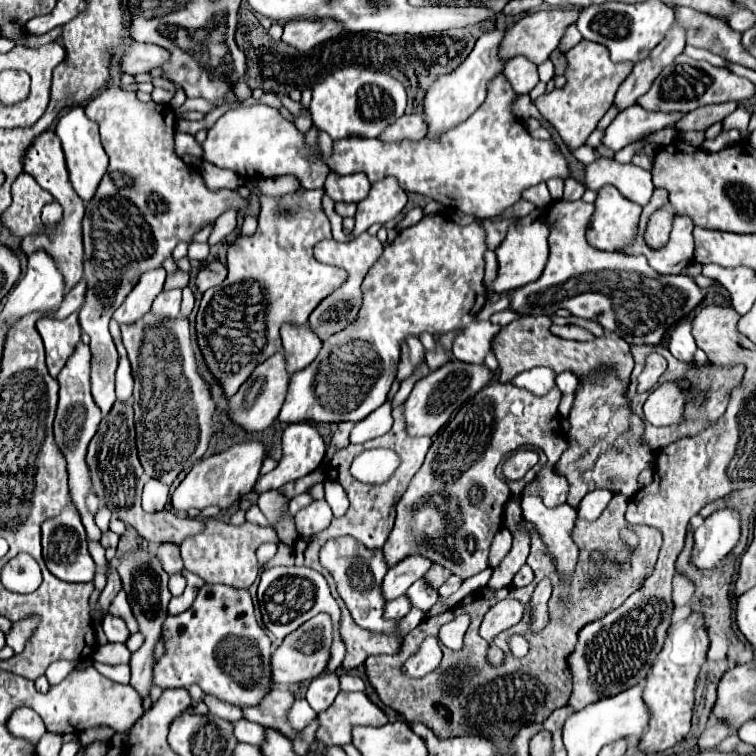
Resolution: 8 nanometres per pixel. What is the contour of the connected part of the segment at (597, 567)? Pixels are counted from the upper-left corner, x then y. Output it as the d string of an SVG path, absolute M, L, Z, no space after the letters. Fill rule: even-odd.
M616 494L616 498L610 500L610 504L606 506L606 510L600 514L598 520L594 520L594 522L588 522L582 518L576 520L576 526L572 530L572 540L578 544L580 556L578 556L578 564L576 564L568 582L562 580L558 576L556 568L552 566L540 532L534 528L534 524L530 524L528 520L522 520L520 530L528 532L530 544L532 544L532 550L528 556L528 566L534 570L534 582L532 582L534 586L528 584L524 588L502 588L502 590L480 588L480 590L468 594L460 602L460 606L456 606L444 614L430 616L424 622L420 622L420 626L416 626L406 636L406 642L398 654L366 658L366 662L364 662L366 674L372 682L372 686L376 688L380 700L386 706L394 708L398 714L402 714L406 720L424 722L440 738L482 734L494 742L500 742L502 738L510 740L518 728L522 728L526 724L534 724L534 722L544 722L556 708L566 706L570 700L570 694L572 694L572 672L568 666L568 656L574 652L574 646L578 642L578 632L586 624L590 624L592 620L598 620L598 618L606 616L608 612L612 612L614 608L618 608L632 592L636 592L640 588L640 584L652 574L660 546L662 546L662 532L660 530L656 530L652 526L632 526L624 520L626 504L628 504L628 498L622 498L620 494ZM624 526L632 528L638 536L638 546L632 554L630 554L630 548L620 538L620 530ZM592 550L600 550L602 554L606 554L606 562L594 562L590 558ZM628 560L630 560L630 570L620 572L620 564L628 562ZM544 576L548 576L552 583L552 594L548 602L548 626L542 628L540 632L532 632L530 618L526 618L526 620L518 622L516 626L512 626L510 630L502 632L500 636L494 638L494 644L504 652L504 662L498 666L490 664L486 658L488 656L488 642L478 634L478 628L480 628L480 622L482 622L486 610L490 610L498 600L516 598L526 604L526 614L530 614L528 612L530 596L532 596L536 584ZM464 612L470 614L470 618L472 618L470 628L464 636L464 648L460 652L456 652L456 650L442 646L444 658L436 670L432 670L430 674L426 674L420 680L406 678L400 672L400 666L410 656L414 656L418 652L422 640L426 636L438 636L438 630L444 622L450 622L458 614L464 614ZM514 632L524 634L528 638L528 642L532 642L532 646L534 646L530 650L530 654L522 660L516 660L508 648L508 636Z

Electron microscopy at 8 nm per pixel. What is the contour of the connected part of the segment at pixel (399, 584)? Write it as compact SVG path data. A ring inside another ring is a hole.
M410 554L398 566L392 566L386 574L386 582L382 584L386 600L394 600L402 596L418 578L422 578L430 570L432 562L420 554Z

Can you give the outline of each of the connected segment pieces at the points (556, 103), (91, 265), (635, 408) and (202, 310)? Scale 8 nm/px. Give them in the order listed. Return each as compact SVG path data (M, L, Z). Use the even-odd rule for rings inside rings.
M582 40L578 46L566 52L566 86L562 90L542 94L534 104L540 110L540 114L560 132L568 148L580 148L596 128L600 116L604 116L606 110L612 106L612 96L618 90L620 82L630 74L632 66L632 62L614 64L608 56L606 46Z
M122 88L102 90L96 98L86 104L86 116L100 124L100 140L110 158L108 174L102 178L96 196L86 204L84 216L84 280L86 298L80 308L80 326L90 336L92 352L92 398L102 414L108 414L116 402L114 374L118 366L118 352L108 332L108 322L116 308L126 300L138 278L146 270L160 268L162 262L172 254L176 244L192 242L192 236L214 222L228 208L246 208L244 198L232 190L210 190L198 168L186 166L182 158L174 152L174 126L176 114L170 104L140 102L134 92Z
M656 344L656 346L632 346L630 350L632 350L632 356L634 356L636 366L634 366L634 372L632 372L632 376L630 376L628 396L630 396L630 400L632 400L632 411L635 414L644 415L642 407L644 400L648 398L648 392L642 392L642 394L640 394L640 392L636 390L636 386L638 386L638 376L640 376L640 372L644 370L646 356L652 354L652 352L658 352L658 354L662 354L662 356L668 360L668 370L660 376L660 382L676 382L676 384L680 384L680 386L682 386L682 394L684 394L684 398L686 398L682 422L672 424L672 426L656 427L644 420L646 425L646 430L644 430L646 434L644 434L644 438L646 438L646 442L650 444L650 448L654 451L661 450L668 446L670 442L676 442L676 440L680 440L680 438L694 436L694 434L698 434L698 430L702 432L702 430L706 430L710 424L714 424L714 422L724 414L724 410L726 410L730 388L736 386L736 384L742 380L742 374L744 374L744 364L716 366L716 364L712 364L712 362L706 362L702 368L698 368L696 362L690 362L690 364L680 362L680 360L676 360L676 358L666 350L666 346L662 346L662 344ZM700 394L706 396L702 404L698 404Z
M248 184L248 190L254 192L260 200L260 218L254 234L240 234L234 244L228 248L228 276L220 284L220 290L206 290L196 316L196 332L198 346L204 354L208 368L220 380L224 394L230 398L236 390L246 382L252 370L270 358L276 352L282 352L280 346L280 326L284 322L306 324L312 310L332 292L336 292L348 278L346 270L322 264L314 258L314 246L322 240L330 240L330 222L322 210L324 190L300 190L286 194L282 198L262 194L254 184ZM278 206L286 206L292 210L294 218L274 218L274 210Z

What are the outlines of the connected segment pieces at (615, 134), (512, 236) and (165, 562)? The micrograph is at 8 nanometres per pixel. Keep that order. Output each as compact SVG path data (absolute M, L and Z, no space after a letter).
M630 106L628 110L622 110L612 124L606 128L602 144L614 152L622 150L624 146L662 130L664 126L670 126L680 120L680 114L662 114L662 112L648 112L642 106Z
M524 216L518 220L518 224L510 226L504 242L496 248L498 256L498 274L492 284L488 284L488 290L492 292L508 292L518 286L524 286L536 278L540 278L546 258L548 258L548 226L542 224L534 216Z
M162 544L156 548L158 558L162 558L162 566L168 574L182 574L184 564L180 558L180 548L174 544Z

